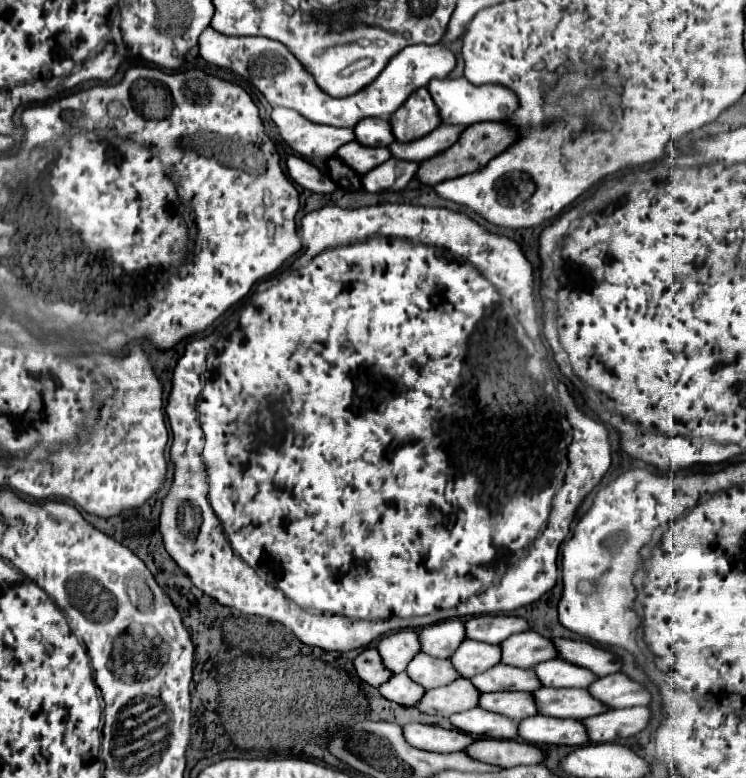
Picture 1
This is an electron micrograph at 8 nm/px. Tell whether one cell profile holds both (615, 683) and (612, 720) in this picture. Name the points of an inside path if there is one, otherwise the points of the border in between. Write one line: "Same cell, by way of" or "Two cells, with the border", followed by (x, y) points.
Two cells, with the border (609, 709), (629, 708), (634, 706), (648, 706)

